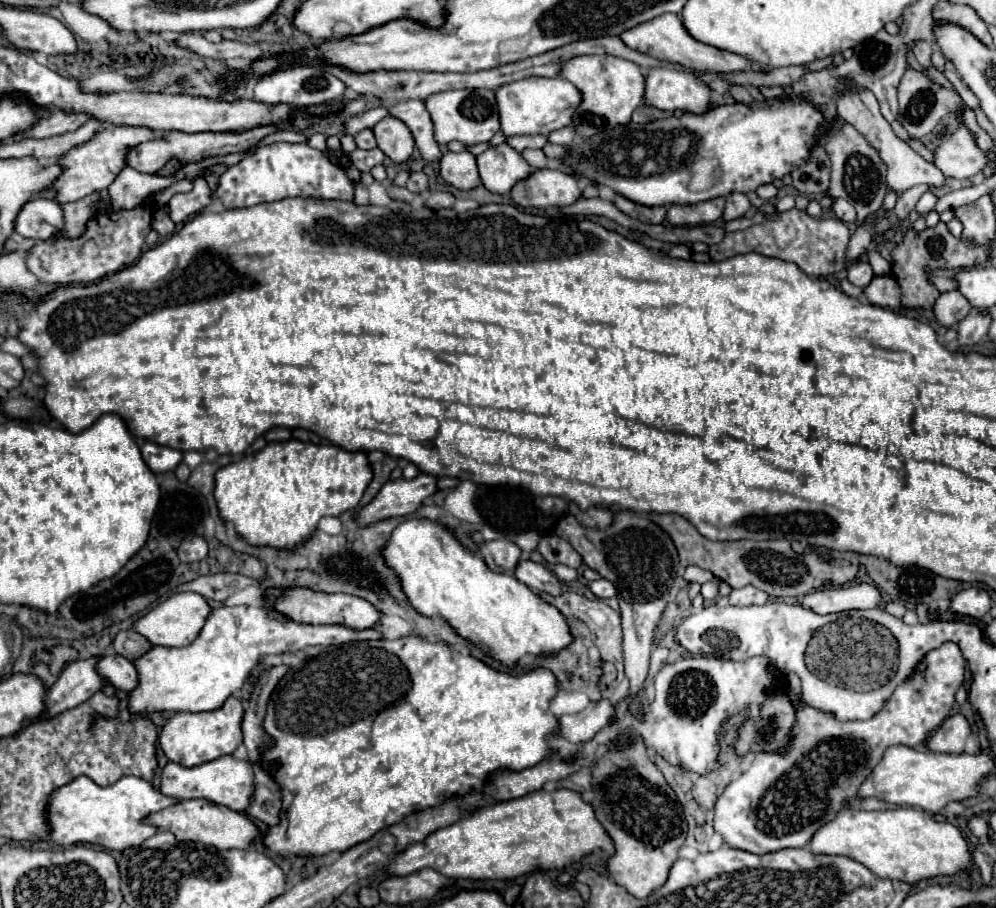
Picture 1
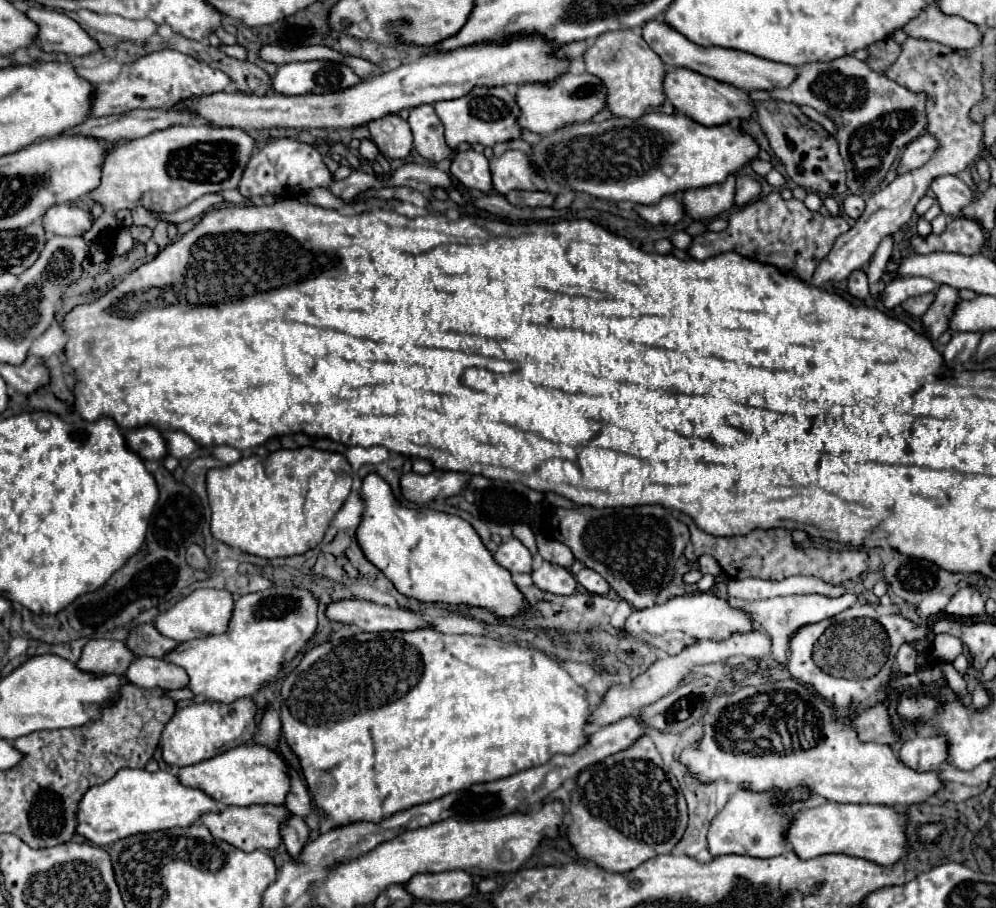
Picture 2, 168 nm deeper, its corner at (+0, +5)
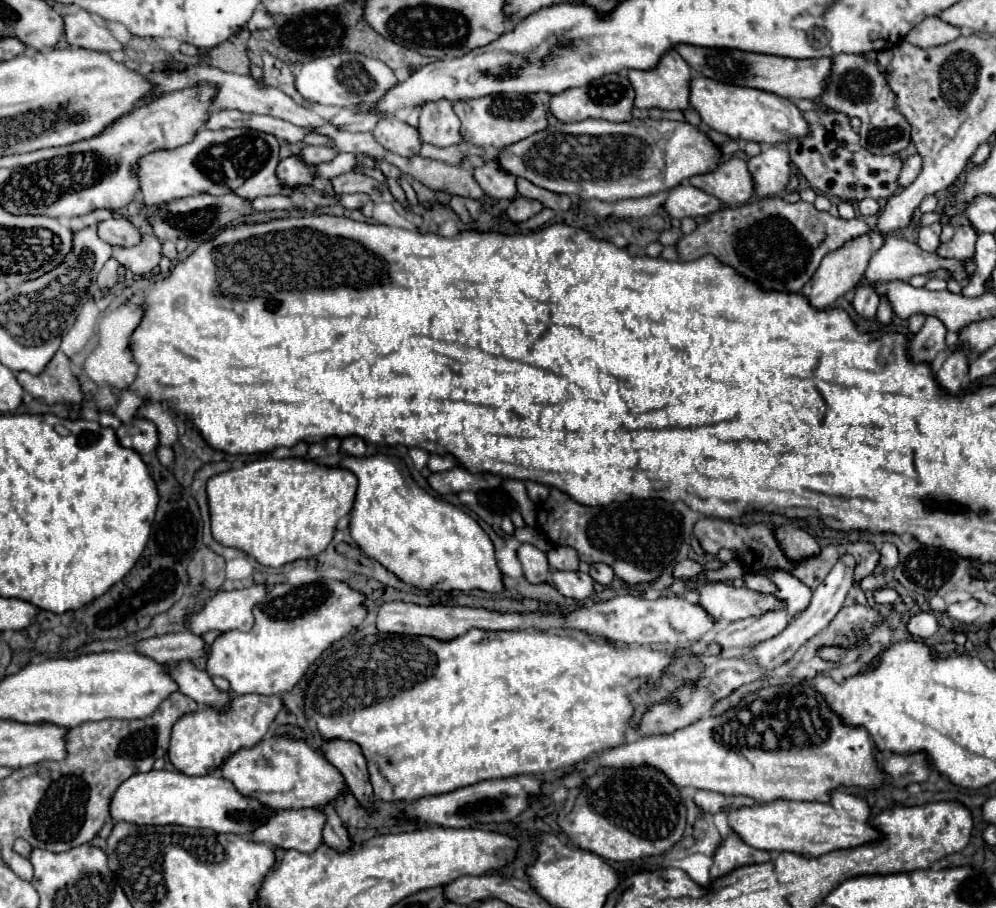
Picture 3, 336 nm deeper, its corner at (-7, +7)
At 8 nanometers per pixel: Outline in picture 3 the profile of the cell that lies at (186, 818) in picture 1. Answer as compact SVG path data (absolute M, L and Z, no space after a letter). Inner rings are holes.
M298 809L280 811L268 825L256 829L254 841L296 849L302 853L314 853L322 843L322 829L326 825L326 815L318 809Z

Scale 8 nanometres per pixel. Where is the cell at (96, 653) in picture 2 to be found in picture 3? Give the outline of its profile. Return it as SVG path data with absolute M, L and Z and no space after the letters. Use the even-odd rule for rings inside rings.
M190 631L182 633L170 633L162 637L152 637L136 643L134 649L140 649L140 653L148 653L148 657L156 657L156 661L192 661L202 655L206 643L202 635L194 635Z

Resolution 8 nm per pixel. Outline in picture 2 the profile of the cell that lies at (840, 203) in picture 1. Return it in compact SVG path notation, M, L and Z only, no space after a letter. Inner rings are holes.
M847 195L843 201L843 211L845 215L849 215L851 219L857 219L865 209L865 201L859 195Z

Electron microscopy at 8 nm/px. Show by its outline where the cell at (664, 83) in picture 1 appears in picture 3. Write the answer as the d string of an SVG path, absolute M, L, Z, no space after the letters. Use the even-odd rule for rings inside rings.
M694 77L690 87L690 105L700 113L702 121L710 129L716 129L738 141L776 145L810 135L810 125L804 119L802 111L794 103L790 103L790 99L768 91L718 83L708 77Z

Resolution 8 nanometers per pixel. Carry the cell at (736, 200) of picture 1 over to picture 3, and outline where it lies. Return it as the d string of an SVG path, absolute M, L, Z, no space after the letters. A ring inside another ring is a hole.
M782 145L764 147L756 157L748 159L748 169L756 181L756 195L776 195L786 189L792 175L788 149Z

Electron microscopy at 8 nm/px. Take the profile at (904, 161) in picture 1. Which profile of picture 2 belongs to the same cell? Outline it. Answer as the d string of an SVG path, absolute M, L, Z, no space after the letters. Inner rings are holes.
M941 175L933 179L931 191L935 193L941 211L949 217L957 217L961 209L973 199L973 191L955 175Z

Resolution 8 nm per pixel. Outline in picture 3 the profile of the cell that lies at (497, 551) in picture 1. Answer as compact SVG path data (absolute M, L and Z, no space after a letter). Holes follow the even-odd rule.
M524 543L518 549L518 559L522 563L524 577L530 583L546 583L548 581L550 565L548 565L548 559L546 559L546 553L544 551L536 549L534 545Z

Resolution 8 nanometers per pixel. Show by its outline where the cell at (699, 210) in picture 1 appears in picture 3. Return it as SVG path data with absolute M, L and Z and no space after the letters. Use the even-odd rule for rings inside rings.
M740 157L720 163L714 171L694 175L690 183L710 195L720 197L724 205L742 205L754 195L754 179L746 161Z

